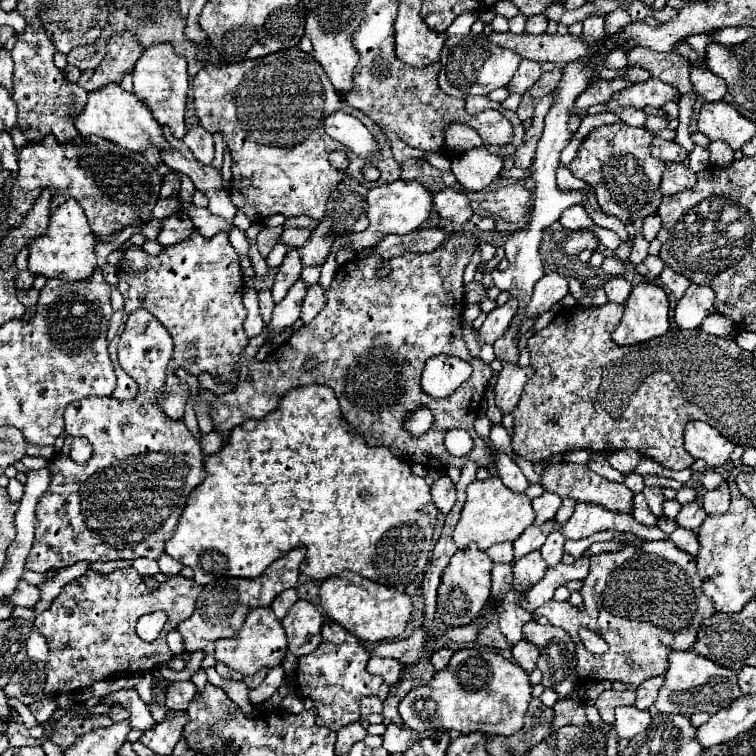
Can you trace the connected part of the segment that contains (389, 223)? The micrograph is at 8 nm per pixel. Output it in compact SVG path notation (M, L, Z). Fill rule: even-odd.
M393 181L393 183L385 183L385 185L377 185L369 191L367 195L367 217L369 217L369 227L363 231L363 233L351 233L347 237L339 237L329 253L329 259L321 265L321 279L319 283L327 289L329 283L333 281L333 275L335 275L335 269L337 269L337 263L335 263L335 251L337 249L343 249L343 247L351 247L351 249L363 249L363 247L371 247L373 243L377 243L379 239L383 239L385 235L389 233L395 233L395 235L405 235L405 233L411 233L415 229L419 229L431 215L431 207L433 207L433 193L427 191L421 183L417 181Z

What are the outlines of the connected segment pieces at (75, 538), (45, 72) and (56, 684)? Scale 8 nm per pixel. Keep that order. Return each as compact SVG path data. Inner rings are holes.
M139 309L135 313L129 315L127 323L125 323L125 329L121 333L121 341L119 341L119 363L121 367L137 381L139 385L139 391L137 391L137 397L131 399L131 401L117 401L113 397L85 397L81 401L73 401L67 409L65 409L65 445L63 449L53 457L49 469L51 469L51 485L49 485L49 491L45 491L45 495L41 495L39 503L37 503L37 527L35 527L35 541L33 541L33 549L27 557L27 569L31 571L37 571L37 573L45 573L47 569L55 567L67 567L67 565L73 565L77 561L109 561L109 559L137 559L137 557L149 557L149 559L159 559L159 555L163 553L165 549L165 543L167 539L173 535L179 519L181 519L181 513L183 513L183 507L185 507L185 501L191 493L191 489L195 489L203 479L205 479L205 453L203 453L203 447L201 443L193 437L193 433L187 429L187 425L183 421L173 421L173 419L167 419L165 411L161 411L161 405L157 403L157 393L163 391L165 387L165 369L167 369L167 363L173 355L173 339L169 335L169 331L165 331L165 327L161 323L157 323L157 319L145 311L145 309ZM75 437L87 437L93 445L93 455L91 459L85 463L85 465L77 465L71 461L69 457L69 449L71 449L71 441Z
M37 19L29 23L25 33L17 37L17 43L11 51L15 63L13 99L17 103L19 127L27 139L41 141L45 135L53 133L57 141L65 143L77 137L75 115L81 113L81 109L85 107L87 91L79 87L79 83L71 83L67 81L67 77L63 77L63 71L59 71L53 65L53 53L55 53L55 45L45 35L41 21Z
M133 567L115 569L115 571L107 573L107 575L105 573L95 573L93 569L89 569L79 579L67 583L63 587L63 591L59 593L59 597L53 599L51 607L47 611L39 613L37 619L35 619L35 627L49 641L49 663L47 663L45 693L47 695L61 695L61 693L71 695L71 693L77 693L81 689L91 687L95 681L121 677L121 675L129 677L129 675L137 675L139 671L153 671L159 665L167 663L173 657L173 653L171 653L171 649L167 645L167 633L173 631L179 621L193 615L195 603L197 603L197 597L201 593L201 589L203 587L197 585L193 579L173 575L165 583L161 583L155 591L147 591L145 581L141 579L141 575ZM157 609L163 609L169 619L167 619L163 631L159 633L159 637L153 643L147 643L147 641L139 639L139 635L135 633L135 621L141 615L157 611Z

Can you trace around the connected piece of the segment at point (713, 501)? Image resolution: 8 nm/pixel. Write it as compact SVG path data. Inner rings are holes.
M723 483L713 491L707 491L703 497L703 509L707 511L707 515L723 515L725 511L729 511L729 503L731 495L727 483Z

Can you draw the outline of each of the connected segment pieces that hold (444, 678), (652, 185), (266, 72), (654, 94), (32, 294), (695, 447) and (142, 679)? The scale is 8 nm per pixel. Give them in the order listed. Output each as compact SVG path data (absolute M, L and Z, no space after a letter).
M461 649L455 651L449 667L445 671L437 671L427 685L415 687L409 691L399 703L399 715L409 729L427 731L427 729L443 729L443 731L461 731L461 733L485 733L485 735L513 735L523 727L523 717L531 699L531 683L529 675L521 671L521 667L499 653L485 649Z
M625 123L595 127L579 145L569 171L595 189L599 207L607 215L619 217L625 225L639 217L653 215L661 203L659 181L665 163L651 157L653 135L645 127L629 127Z
M293 47L223 67L205 65L193 79L193 97L199 123L211 133L225 133L233 157L231 193L243 197L243 203L233 205L255 223L275 213L307 215L317 221L325 215L325 203L343 179L343 173L329 165L327 155L343 145L325 133L323 119L339 109L359 113L335 93L309 53Z
M649 79L645 83L635 83L631 87L627 87L627 91L621 91L617 95L613 95L613 99L609 99L609 103L605 103L605 111L615 113L617 109L643 109L647 105L655 105L661 107L665 101L677 101L679 95L673 87L669 87L667 83L659 81L659 79Z
M29 289L29 291L17 291L17 299L25 305L25 309L29 311L29 307L35 307L37 305L37 297L39 297L39 291L37 289Z
M689 421L683 439L687 453L693 459L703 459L709 467L721 467L725 461L729 461L729 455L735 447L733 441L703 421Z
M139 673L135 677L135 689L139 693L139 697L149 705L149 699L153 699L153 693L151 693L151 681L153 681L153 675L151 673Z

